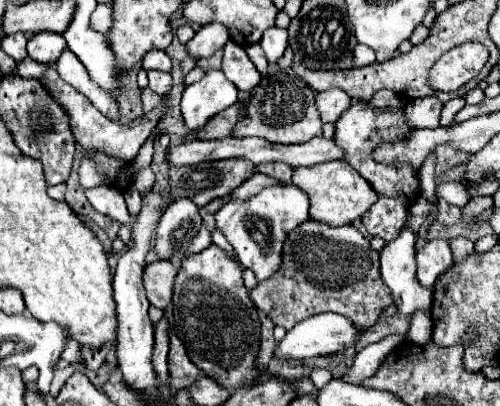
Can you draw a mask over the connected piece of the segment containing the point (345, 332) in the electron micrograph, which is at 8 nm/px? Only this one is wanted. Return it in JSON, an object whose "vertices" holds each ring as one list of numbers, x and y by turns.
{"vertices":[[334,312,316,314,316,316,310,316,302,322,298,322,290,332,286,332,282,342,276,344,274,358,276,360,304,360,304,358,312,358,312,356,332,354,332,352,352,346,358,340,358,336,360,336,360,332,352,326,352,322,348,318,334,314]]}

